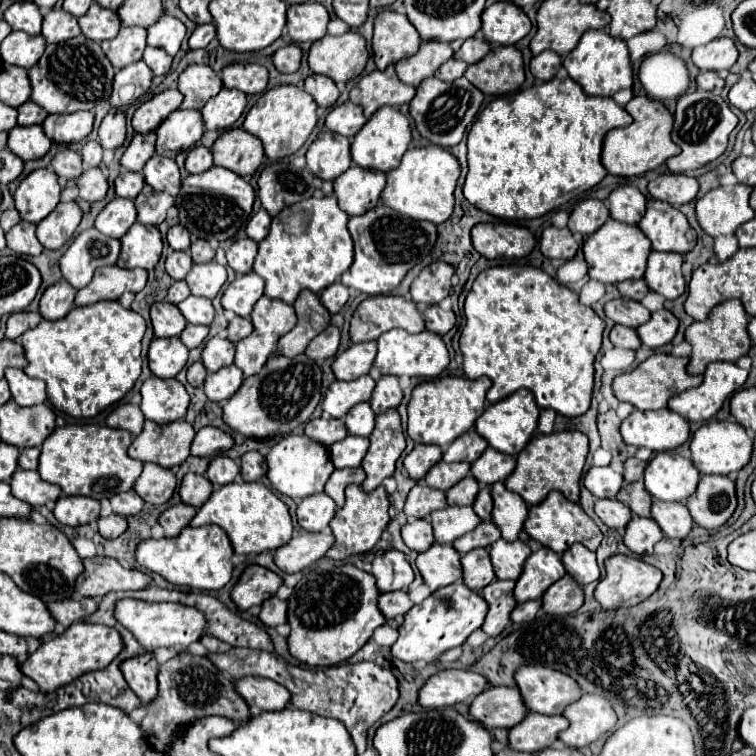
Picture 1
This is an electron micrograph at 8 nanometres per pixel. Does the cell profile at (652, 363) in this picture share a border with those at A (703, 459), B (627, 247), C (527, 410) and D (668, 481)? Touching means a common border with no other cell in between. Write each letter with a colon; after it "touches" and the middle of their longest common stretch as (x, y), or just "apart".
A: apart
B: apart
C: apart
D: apart

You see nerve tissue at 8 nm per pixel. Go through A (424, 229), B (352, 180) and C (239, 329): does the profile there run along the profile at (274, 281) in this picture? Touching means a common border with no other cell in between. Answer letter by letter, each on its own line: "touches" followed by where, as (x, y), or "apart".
A: touches (352, 247)
B: touches (339, 205)
C: apart

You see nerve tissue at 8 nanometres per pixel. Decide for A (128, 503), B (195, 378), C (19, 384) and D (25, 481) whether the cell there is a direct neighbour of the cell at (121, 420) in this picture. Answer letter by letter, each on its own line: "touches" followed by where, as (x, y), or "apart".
A: apart
B: apart
C: apart
D: apart

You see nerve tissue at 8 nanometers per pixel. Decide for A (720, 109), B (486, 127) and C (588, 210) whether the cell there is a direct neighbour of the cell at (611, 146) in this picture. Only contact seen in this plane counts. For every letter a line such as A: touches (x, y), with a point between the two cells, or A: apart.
A: touches (673, 141)
B: touches (610, 130)
C: apart

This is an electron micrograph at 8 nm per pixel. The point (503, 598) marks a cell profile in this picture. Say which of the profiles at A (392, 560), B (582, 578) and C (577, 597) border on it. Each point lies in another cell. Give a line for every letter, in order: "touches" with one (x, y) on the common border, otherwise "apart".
A: apart
B: apart
C: apart

